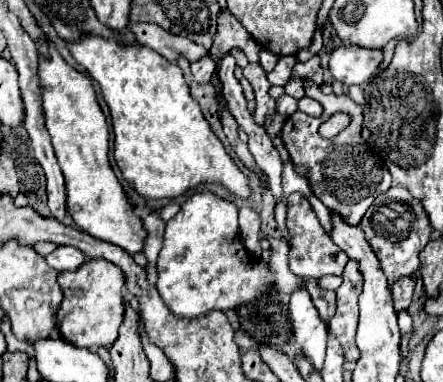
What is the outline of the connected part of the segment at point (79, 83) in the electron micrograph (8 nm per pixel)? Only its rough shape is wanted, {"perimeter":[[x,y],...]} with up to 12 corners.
{"perimeter":[[52,42],[46,128],[82,232],[142,252],[92,80]]}

